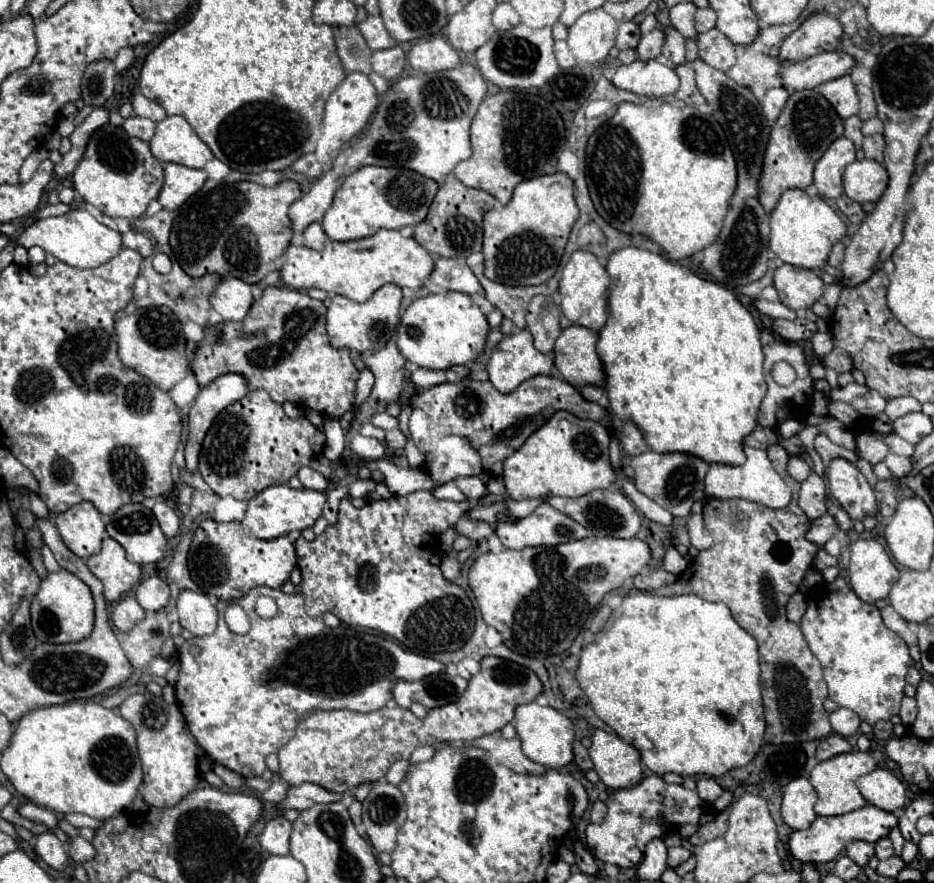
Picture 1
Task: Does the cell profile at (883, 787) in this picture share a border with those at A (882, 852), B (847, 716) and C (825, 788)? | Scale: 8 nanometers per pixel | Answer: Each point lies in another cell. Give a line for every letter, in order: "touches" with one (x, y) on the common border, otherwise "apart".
A: apart
B: apart
C: touches (857, 786)

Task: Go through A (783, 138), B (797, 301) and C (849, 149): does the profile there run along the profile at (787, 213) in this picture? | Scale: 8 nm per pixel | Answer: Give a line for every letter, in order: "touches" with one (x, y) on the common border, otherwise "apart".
A: touches (783, 192)
B: touches (799, 267)
C: touches (821, 196)

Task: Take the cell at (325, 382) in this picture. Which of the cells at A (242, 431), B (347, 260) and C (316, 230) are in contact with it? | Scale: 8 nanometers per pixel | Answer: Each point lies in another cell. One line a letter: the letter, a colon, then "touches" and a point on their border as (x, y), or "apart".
A: touches (267, 393)
B: touches (293, 288)
C: apart

